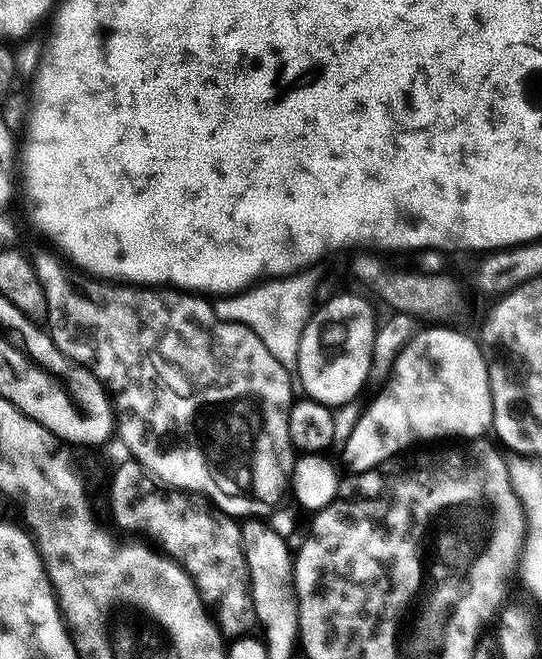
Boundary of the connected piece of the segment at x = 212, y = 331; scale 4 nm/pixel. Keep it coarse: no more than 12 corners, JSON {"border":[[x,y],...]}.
{"border":[[31,257],[127,455],[233,518],[292,479],[289,372],[203,295]]}

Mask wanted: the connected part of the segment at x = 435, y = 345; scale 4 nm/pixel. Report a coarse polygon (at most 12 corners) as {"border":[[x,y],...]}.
{"border":[[424,326],[338,453],[349,473],[415,440],[492,428],[481,345]]}

